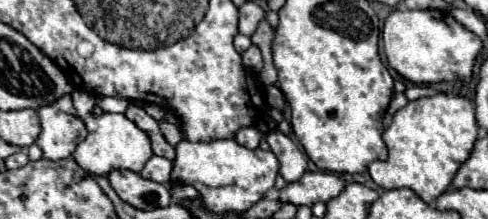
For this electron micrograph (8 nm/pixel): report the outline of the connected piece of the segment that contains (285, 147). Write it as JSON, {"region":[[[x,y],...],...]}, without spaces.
{"region":[[[278,129],[270,131],[266,135],[266,141],[272,149],[272,153],[278,157],[280,161],[280,175],[288,181],[288,183],[294,183],[298,181],[306,169],[308,169],[308,161],[306,161],[306,155],[296,147],[296,143],[286,137],[284,133],[280,133]]]}

